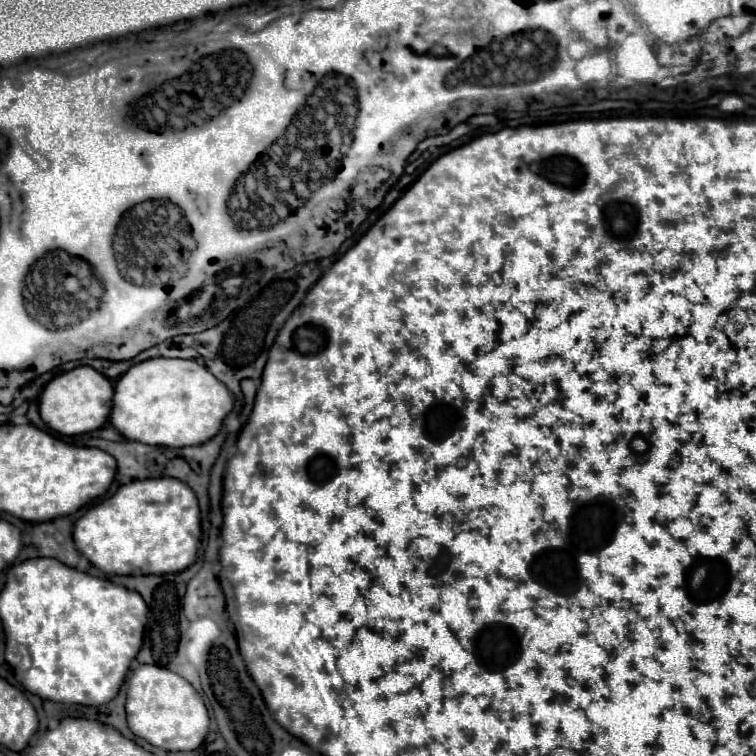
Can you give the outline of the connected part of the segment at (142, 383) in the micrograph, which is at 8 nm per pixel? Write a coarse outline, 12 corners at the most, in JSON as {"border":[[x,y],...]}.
{"border":[[157,357],[117,379],[129,441],[215,437],[233,395],[203,363]]}

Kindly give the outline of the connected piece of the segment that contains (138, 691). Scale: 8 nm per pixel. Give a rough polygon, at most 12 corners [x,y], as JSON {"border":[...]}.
{"border":[[157,665],[131,671],[129,729],[165,751],[209,731],[201,695]]}

